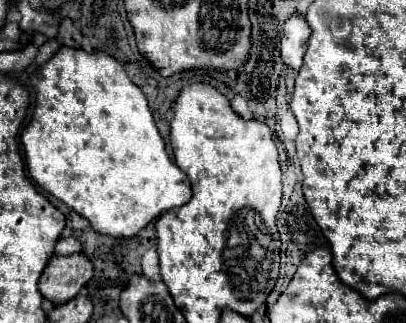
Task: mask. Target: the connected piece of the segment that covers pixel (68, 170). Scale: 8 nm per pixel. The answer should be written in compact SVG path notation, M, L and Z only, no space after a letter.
M62 47L48 63L44 63L38 73L32 75L32 85L36 89L36 107L32 113L32 121L28 123L28 127L22 133L22 145L26 151L26 165L28 165L28 173L30 177L50 195L54 195L56 199L64 201L68 207L72 207L78 215L82 215L84 219L90 221L90 225L94 227L94 231L104 233L104 235L112 235L112 237L136 237L140 233L140 229L144 229L152 219L156 219L158 215L174 209L174 207L182 207L184 203L190 201L192 193L190 193L190 181L188 175L184 171L180 171L168 157L166 153L166 145L156 129L154 117L148 109L146 97L140 91L140 87L136 87L130 77L126 75L124 67L110 55L106 53L86 53L82 49L74 49L74 47Z

